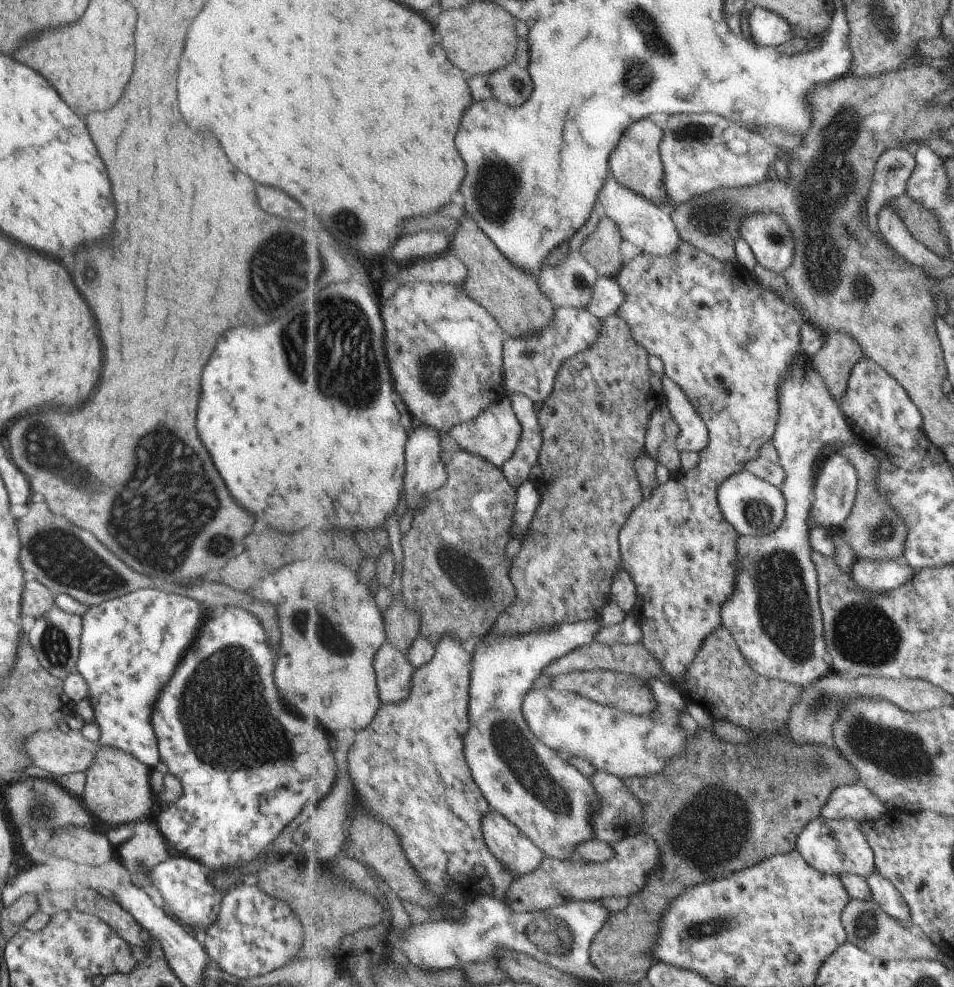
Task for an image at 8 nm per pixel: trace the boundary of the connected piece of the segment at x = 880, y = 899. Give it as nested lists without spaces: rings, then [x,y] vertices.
[[[876,870],[876,873],[868,877],[867,880],[873,891],[874,900],[879,903],[881,910],[901,922],[910,919],[912,923],[910,906],[899,889],[887,877]]]

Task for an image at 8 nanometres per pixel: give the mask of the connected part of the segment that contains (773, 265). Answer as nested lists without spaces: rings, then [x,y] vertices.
[[[773,212],[744,217],[739,237],[751,246],[758,265],[782,275],[791,266],[795,241],[784,215]]]

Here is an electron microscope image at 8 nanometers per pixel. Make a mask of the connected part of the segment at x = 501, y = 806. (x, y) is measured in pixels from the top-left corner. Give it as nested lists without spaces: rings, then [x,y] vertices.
[[[589,619],[557,625],[553,629],[540,629],[538,633],[489,632],[472,643],[475,676],[470,688],[470,731],[466,736],[465,751],[475,782],[486,796],[491,810],[519,828],[523,835],[544,852],[545,857],[562,861],[583,860],[574,855],[580,844],[596,838],[592,815],[596,812],[596,807],[602,806],[602,800],[589,777],[581,774],[575,766],[563,760],[555,749],[538,739],[527,724],[522,704],[534,687],[533,682],[545,668],[570,652],[588,649],[601,630],[599,622],[600,620]]]

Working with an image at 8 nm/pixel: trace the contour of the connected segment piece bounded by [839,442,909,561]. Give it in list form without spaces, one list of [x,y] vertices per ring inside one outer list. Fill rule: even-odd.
[[[859,442],[841,447],[839,452],[853,463],[858,474],[859,484],[861,484],[861,496],[859,496],[859,489],[857,489],[854,507],[839,530],[841,537],[854,553],[855,561],[897,561],[899,558],[905,559],[909,525],[906,524],[902,516],[900,517],[894,511],[894,506],[878,490],[876,478],[878,477],[880,460],[877,460],[877,457]]]

